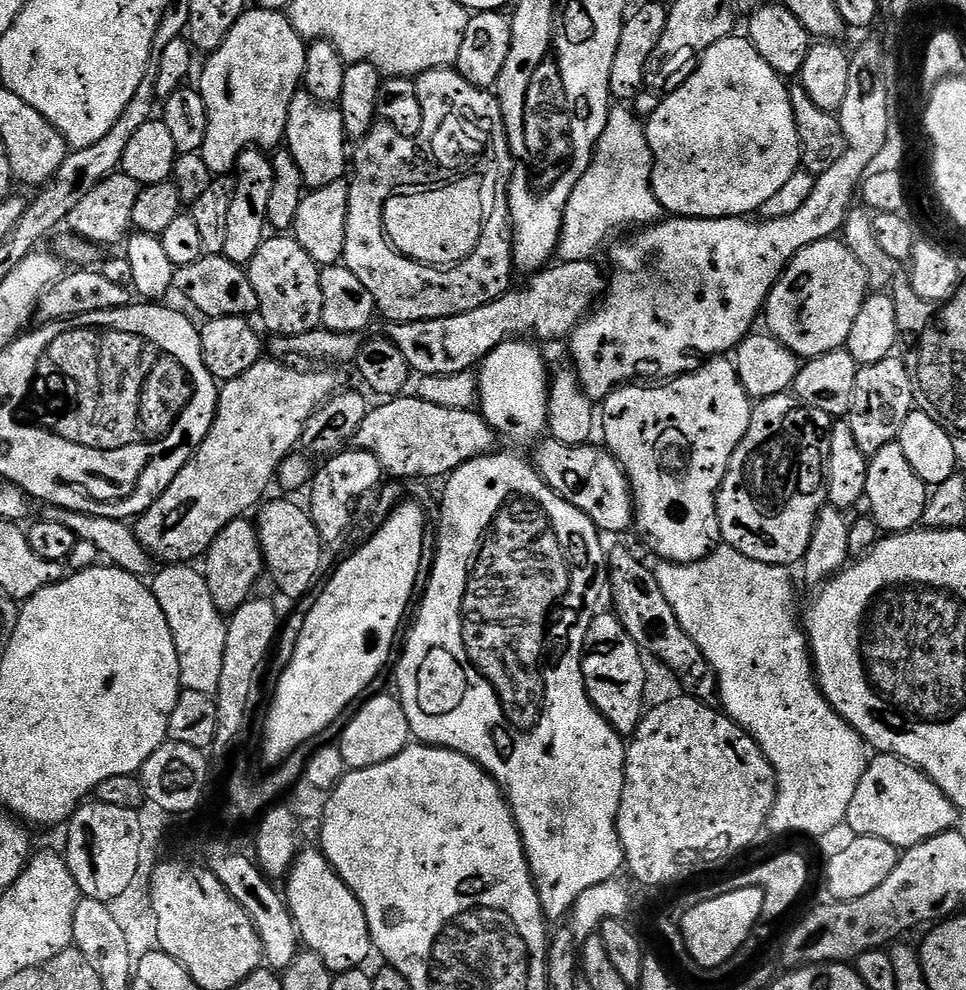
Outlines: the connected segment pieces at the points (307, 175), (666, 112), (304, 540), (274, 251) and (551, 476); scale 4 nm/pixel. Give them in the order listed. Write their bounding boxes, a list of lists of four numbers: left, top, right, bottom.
[[284,90,350,189],[646,34,801,220],[259,499,326,600],[246,234,322,336],[534,438,636,533]]

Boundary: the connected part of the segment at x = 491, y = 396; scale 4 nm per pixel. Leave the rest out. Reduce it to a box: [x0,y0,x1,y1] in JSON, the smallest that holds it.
[478,338,550,441]

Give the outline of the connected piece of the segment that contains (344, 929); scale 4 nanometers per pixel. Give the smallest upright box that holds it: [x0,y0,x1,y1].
[286,847,374,974]

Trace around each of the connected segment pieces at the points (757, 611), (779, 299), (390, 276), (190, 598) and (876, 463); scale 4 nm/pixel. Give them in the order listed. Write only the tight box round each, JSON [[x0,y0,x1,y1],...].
[[654,546,870,838],[766,238,869,358],[342,67,515,324],[150,562,228,696],[864,442,930,534]]

